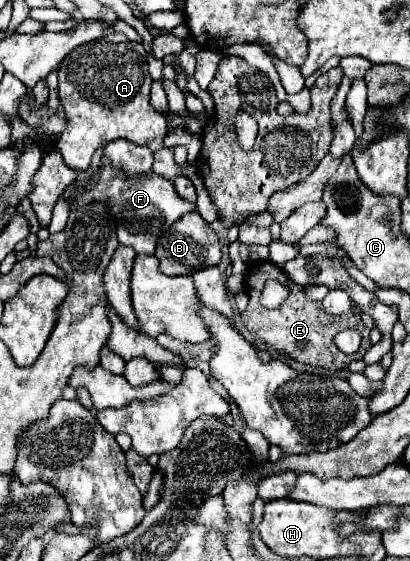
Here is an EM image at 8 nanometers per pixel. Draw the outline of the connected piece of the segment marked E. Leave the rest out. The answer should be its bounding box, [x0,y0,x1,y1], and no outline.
[241,261,371,371]

